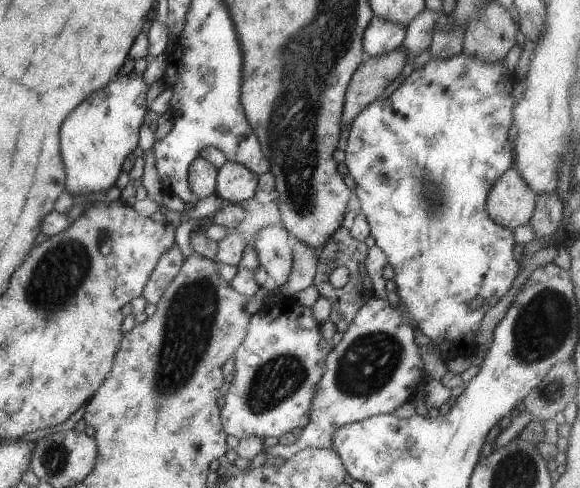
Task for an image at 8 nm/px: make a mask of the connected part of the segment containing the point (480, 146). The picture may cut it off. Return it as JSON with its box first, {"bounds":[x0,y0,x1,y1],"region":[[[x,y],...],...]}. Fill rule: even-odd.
{"bounds":[344,51,519,359],"region":[[[462,51],[450,58],[430,58],[430,60],[420,69],[414,69],[412,73],[397,89],[386,98],[374,99],[364,105],[354,116],[348,129],[346,137],[346,147],[344,147],[344,174],[350,176],[354,181],[354,195],[358,197],[361,213],[366,218],[369,225],[369,234],[372,235],[375,245],[382,253],[386,254],[387,263],[394,269],[394,283],[396,283],[396,295],[394,298],[406,307],[412,325],[434,343],[434,348],[439,351],[440,359],[444,357],[454,357],[454,355],[474,356],[477,351],[474,336],[478,332],[480,319],[484,313],[495,305],[512,283],[519,270],[517,262],[518,247],[514,244],[512,231],[506,227],[496,225],[486,210],[485,199],[492,184],[512,166],[514,159],[514,145],[508,140],[508,129],[512,125],[512,107],[514,107],[511,87],[514,83],[515,75],[505,74],[503,66],[504,59],[498,59],[494,63],[482,63],[482,59],[472,59],[466,57]],[[480,297],[483,302],[480,307],[470,309],[468,301]]]}

